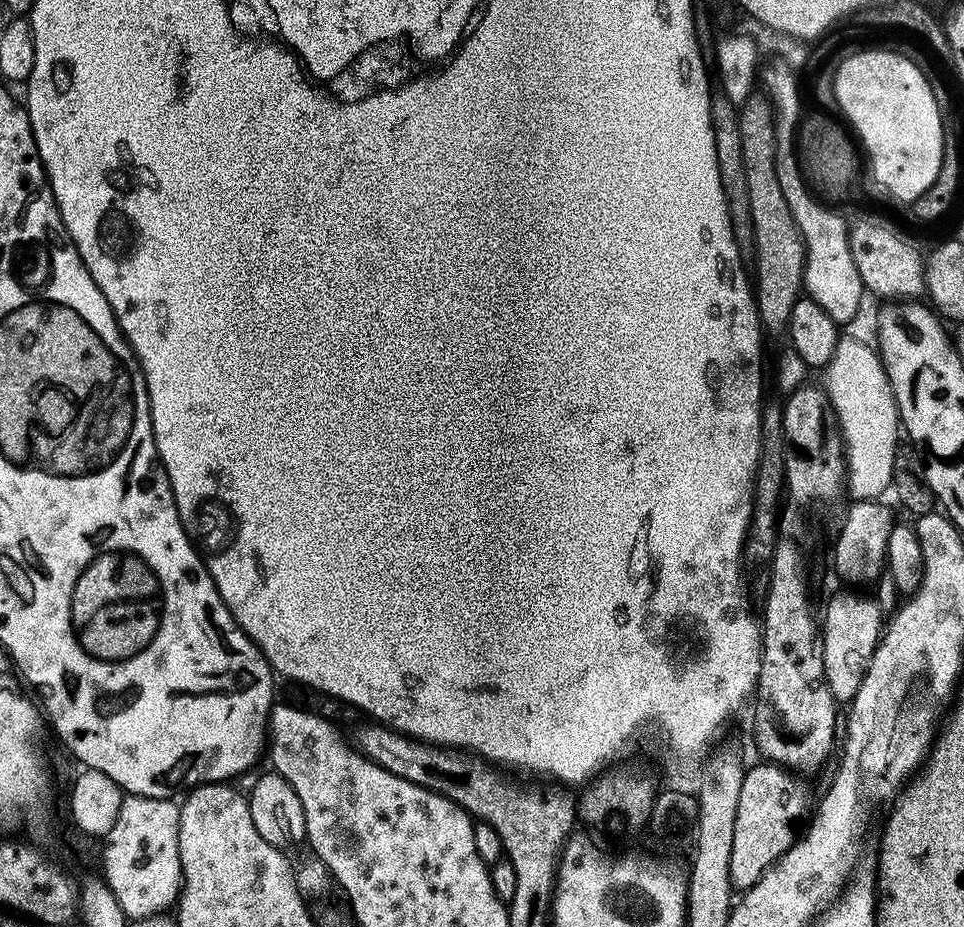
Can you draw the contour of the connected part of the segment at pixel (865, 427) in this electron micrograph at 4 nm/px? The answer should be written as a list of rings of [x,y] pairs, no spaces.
[[[841,335],[834,346],[834,354],[822,369],[824,375],[822,391],[826,397],[827,407],[831,415],[832,412],[836,415],[836,424],[840,427],[838,436],[842,441],[842,455],[846,465],[846,492],[852,495],[850,497],[853,501],[879,501],[883,497],[883,492],[889,491],[894,454],[898,447],[896,432],[898,436],[900,416],[896,412],[896,399],[879,355],[874,351],[873,345],[868,344],[863,344],[856,336]]]

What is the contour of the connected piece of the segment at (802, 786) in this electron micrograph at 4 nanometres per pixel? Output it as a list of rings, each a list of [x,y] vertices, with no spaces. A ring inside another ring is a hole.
[[[759,763],[745,771],[734,817],[729,882],[736,890],[753,888],[764,871],[789,851],[796,842],[790,821],[800,817],[808,804],[808,788],[804,781],[796,777],[799,775],[781,765]]]

